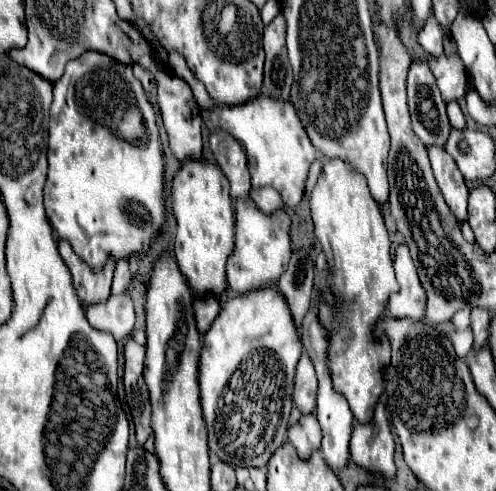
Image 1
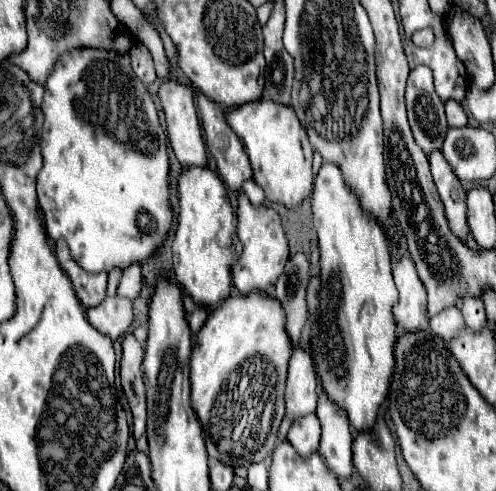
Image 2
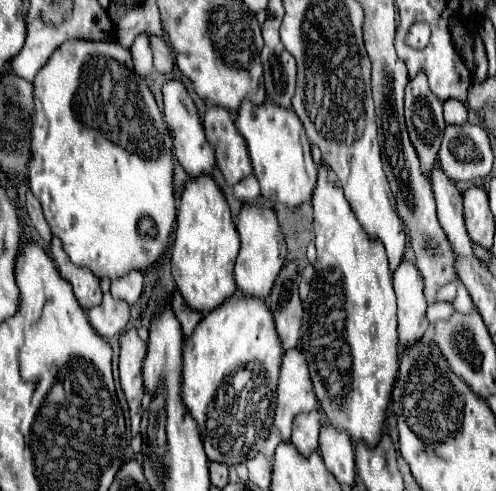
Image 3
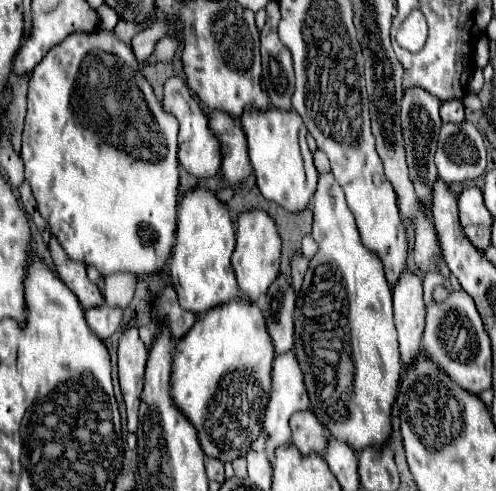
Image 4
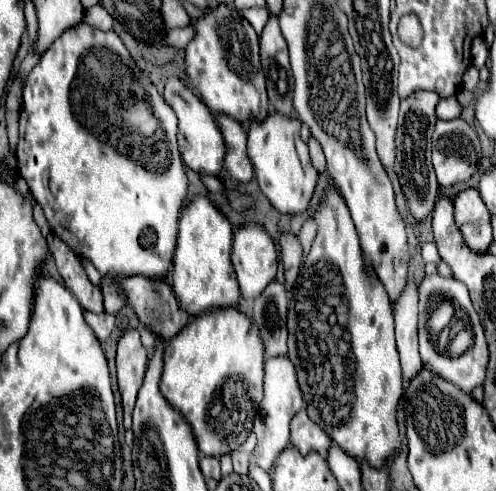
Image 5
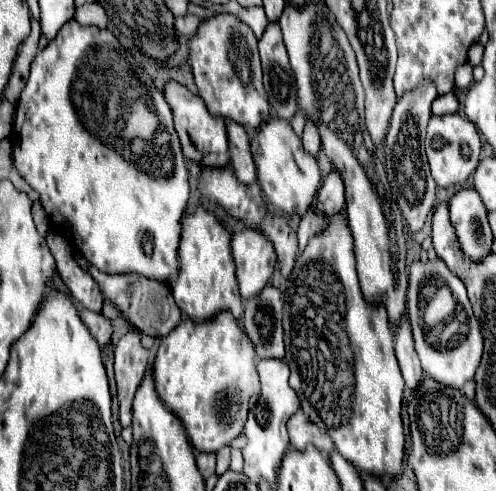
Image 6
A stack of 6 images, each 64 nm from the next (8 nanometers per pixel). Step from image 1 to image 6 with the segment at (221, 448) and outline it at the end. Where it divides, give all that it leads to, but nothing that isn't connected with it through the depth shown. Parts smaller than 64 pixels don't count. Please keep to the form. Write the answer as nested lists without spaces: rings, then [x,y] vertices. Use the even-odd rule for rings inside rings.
[[[230,312],[198,324],[182,316],[180,324],[160,338],[152,366],[154,388],[164,406],[180,418],[196,452],[216,452],[242,434],[250,398],[260,396],[254,366],[256,352]]]

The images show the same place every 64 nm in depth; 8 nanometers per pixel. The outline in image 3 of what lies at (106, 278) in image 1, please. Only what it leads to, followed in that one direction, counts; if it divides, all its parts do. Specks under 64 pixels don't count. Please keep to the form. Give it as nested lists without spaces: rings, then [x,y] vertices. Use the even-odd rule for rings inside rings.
[[[54,236],[52,238],[52,244],[50,244],[50,254],[56,262],[56,268],[60,272],[60,276],[72,286],[80,306],[84,310],[100,304],[102,300],[102,290],[100,290],[100,284],[98,284],[98,278],[88,270],[88,268],[82,268],[82,266],[76,266],[68,260],[68,254],[62,250],[62,244],[60,240]]]

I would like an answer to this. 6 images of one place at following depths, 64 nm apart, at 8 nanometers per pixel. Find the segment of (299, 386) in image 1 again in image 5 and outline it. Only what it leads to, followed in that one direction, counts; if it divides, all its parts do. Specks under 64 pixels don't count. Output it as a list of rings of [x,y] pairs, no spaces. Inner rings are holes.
[[[288,356],[282,358],[268,358],[264,362],[264,398],[260,402],[260,412],[254,418],[252,432],[256,434],[256,448],[252,456],[256,464],[266,472],[272,472],[278,454],[290,444],[290,430],[288,424],[296,412],[304,408],[304,398],[300,396],[300,388],[296,384],[296,372]]]

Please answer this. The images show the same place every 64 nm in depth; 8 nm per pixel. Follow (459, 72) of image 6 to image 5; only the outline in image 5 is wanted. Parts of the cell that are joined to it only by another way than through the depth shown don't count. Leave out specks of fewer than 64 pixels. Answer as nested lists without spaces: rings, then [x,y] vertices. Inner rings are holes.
[[[470,66],[464,74],[462,74],[462,88],[466,90],[474,90],[478,84],[478,70],[474,66]]]

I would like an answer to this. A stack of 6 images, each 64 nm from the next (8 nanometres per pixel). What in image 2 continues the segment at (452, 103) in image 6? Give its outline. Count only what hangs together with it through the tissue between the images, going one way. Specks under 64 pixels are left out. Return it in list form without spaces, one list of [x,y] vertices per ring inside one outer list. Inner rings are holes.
[[[446,100],[446,118],[448,118],[448,126],[462,128],[468,124],[468,116],[466,116],[462,104],[456,100]]]

